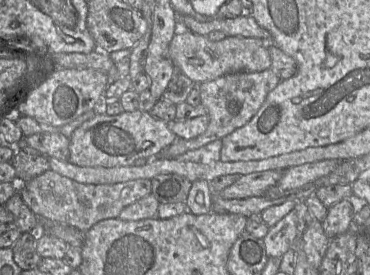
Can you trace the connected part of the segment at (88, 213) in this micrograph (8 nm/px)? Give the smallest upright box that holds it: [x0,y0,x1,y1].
[17,169,152,232]

